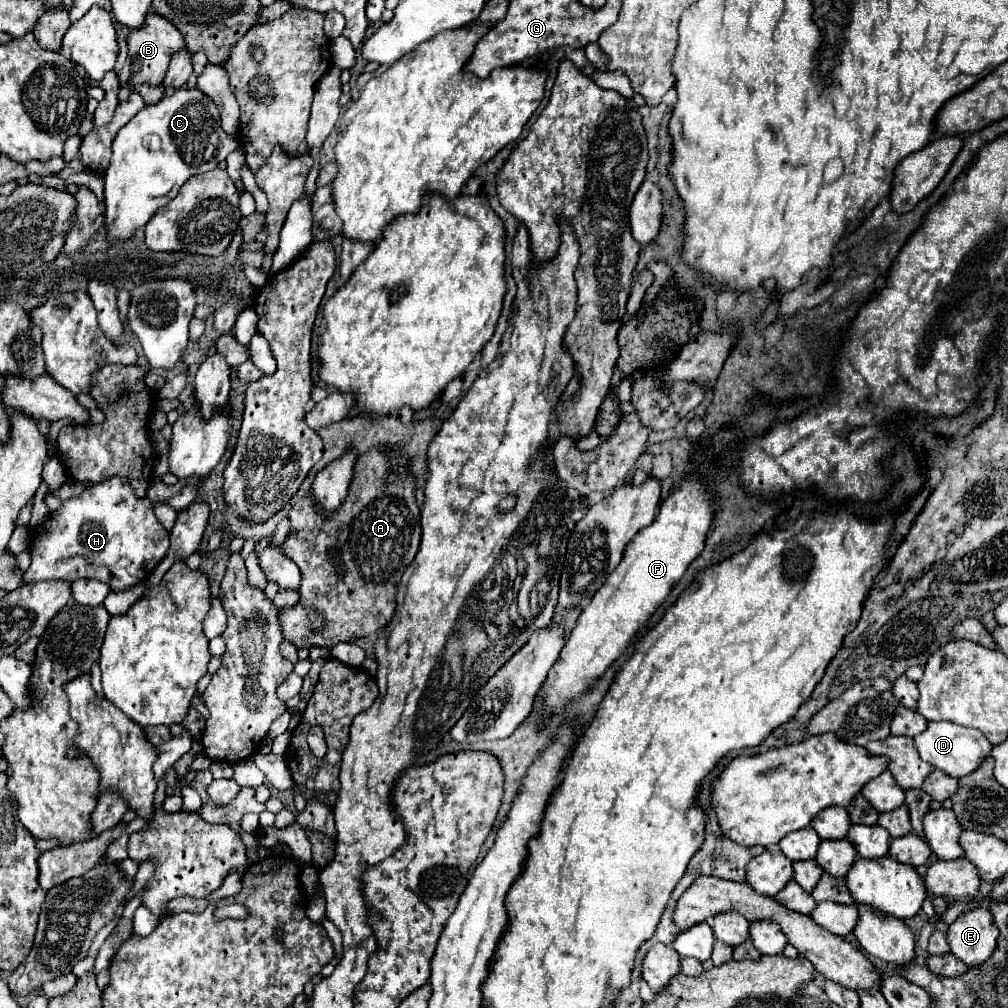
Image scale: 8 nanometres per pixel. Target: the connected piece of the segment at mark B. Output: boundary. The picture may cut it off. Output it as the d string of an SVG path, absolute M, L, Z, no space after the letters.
M154 13L146 15L146 23L142 23L138 31L130 31L128 35L128 59L120 71L120 83L128 83L130 87L138 83L160 85L168 71L170 57L180 49L186 49L180 31L160 15L154 15Z

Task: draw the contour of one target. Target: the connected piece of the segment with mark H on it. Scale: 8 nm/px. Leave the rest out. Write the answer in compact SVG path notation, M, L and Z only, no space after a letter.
M106 479L106 483L98 483L98 487L88 487L82 495L62 501L62 505L52 511L36 529L30 529L30 569L24 573L26 583L44 581L44 579L78 579L92 577L102 579L110 585L112 591L124 591L154 571L154 567L166 557L170 541L170 533L158 523L152 511L152 501L148 497L136 497L130 483L126 479Z

